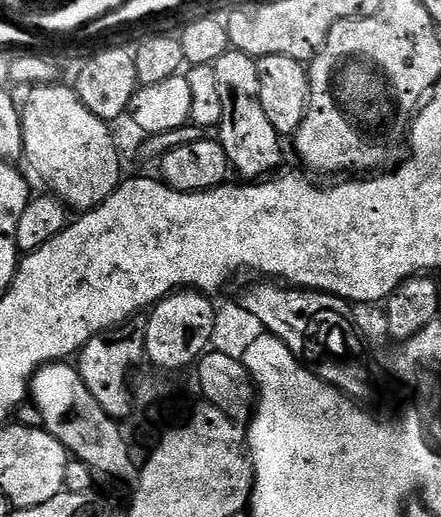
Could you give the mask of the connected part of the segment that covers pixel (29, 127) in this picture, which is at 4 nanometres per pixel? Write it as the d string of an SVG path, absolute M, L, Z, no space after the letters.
M52 81L30 88L27 100L22 100L23 117L23 159L35 170L35 175L44 183L46 190L61 200L72 212L86 213L100 207L119 187L119 158L121 152L115 147L112 128L108 120L97 117L85 109L74 86L67 87L60 81Z

